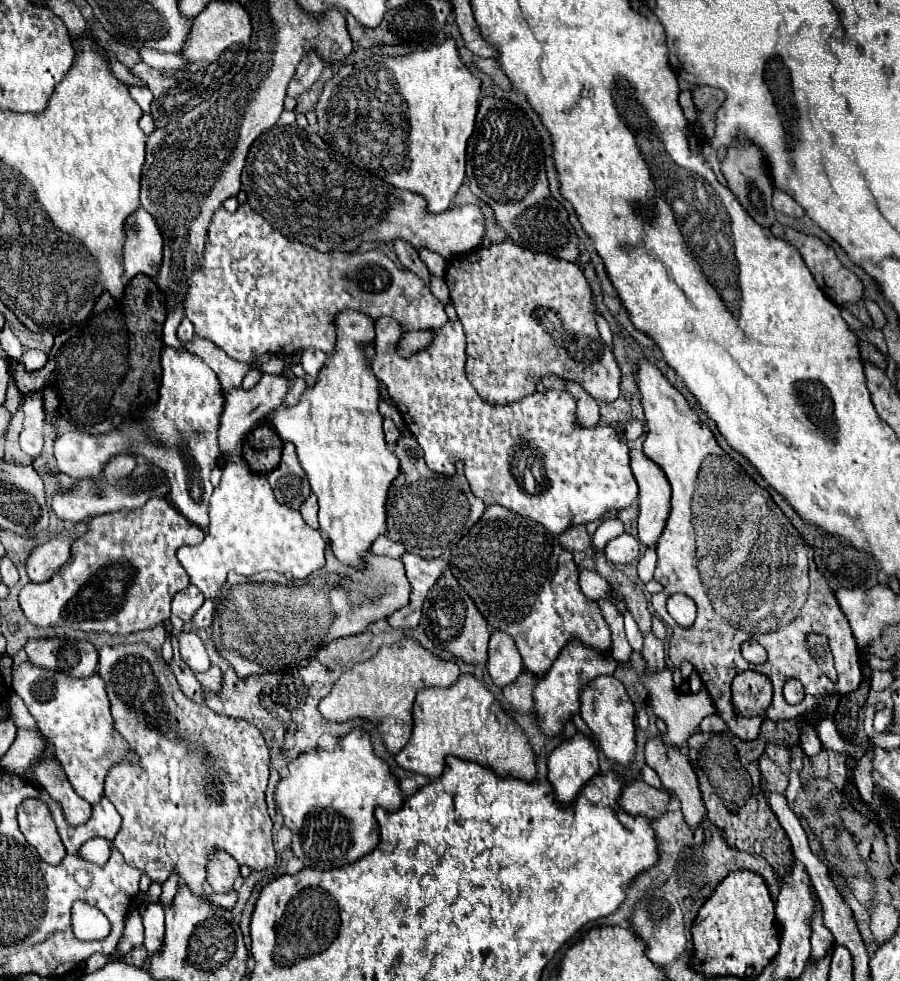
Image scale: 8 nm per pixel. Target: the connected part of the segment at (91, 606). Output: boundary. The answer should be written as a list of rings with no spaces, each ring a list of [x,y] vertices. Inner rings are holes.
[[[152,498],[152,502],[144,504],[136,512],[120,510],[96,516],[88,526],[88,532],[72,544],[70,560],[48,582],[26,584],[20,590],[20,608],[24,616],[38,628],[70,626],[72,630],[108,632],[120,636],[156,628],[170,618],[170,602],[174,594],[190,584],[188,574],[176,560],[176,550],[186,544],[200,544],[202,540],[204,532],[190,524],[164,498]]]

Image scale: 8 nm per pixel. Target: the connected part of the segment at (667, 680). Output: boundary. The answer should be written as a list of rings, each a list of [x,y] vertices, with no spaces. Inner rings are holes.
[[[644,664],[638,666],[638,676],[642,680],[642,684],[648,688],[648,694],[650,694],[650,704],[652,704],[652,710],[656,712],[658,718],[662,718],[666,722],[666,734],[664,734],[664,742],[668,746],[676,746],[680,752],[686,752],[686,742],[692,734],[700,732],[700,722],[702,718],[710,716],[716,712],[708,692],[702,688],[698,694],[682,694],[674,688],[674,682],[672,682],[672,674],[670,670],[666,668],[664,672],[660,674],[644,674]]]

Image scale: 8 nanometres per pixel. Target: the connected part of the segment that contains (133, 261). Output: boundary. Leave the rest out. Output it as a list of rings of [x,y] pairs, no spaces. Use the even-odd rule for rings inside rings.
[[[138,208],[126,222],[126,242],[122,250],[124,282],[130,282],[138,274],[156,278],[162,264],[162,234],[156,220]]]

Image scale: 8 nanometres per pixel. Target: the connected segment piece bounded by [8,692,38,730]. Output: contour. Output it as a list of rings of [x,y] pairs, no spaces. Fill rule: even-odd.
[[[15,692],[10,694],[8,703],[10,708],[10,718],[17,728],[38,729],[34,718],[32,718],[24,702]]]

